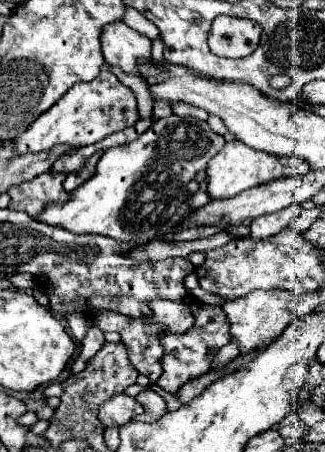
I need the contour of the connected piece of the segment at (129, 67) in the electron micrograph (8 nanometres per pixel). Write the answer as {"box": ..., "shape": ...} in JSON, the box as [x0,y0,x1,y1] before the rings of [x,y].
{"box":[101,22,151,74],"shape":[[[123,22],[107,24],[101,30],[101,46],[105,62],[119,66],[123,72],[137,74],[137,60],[151,58],[151,40]]]}

